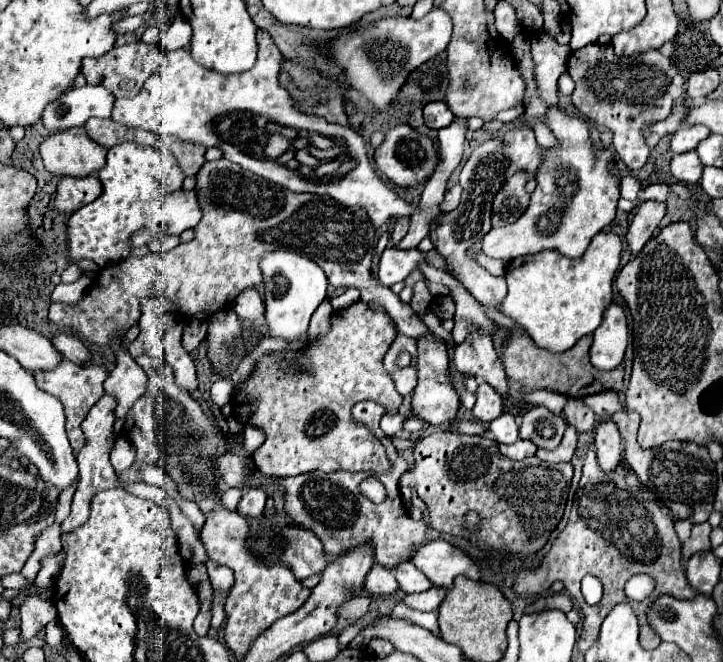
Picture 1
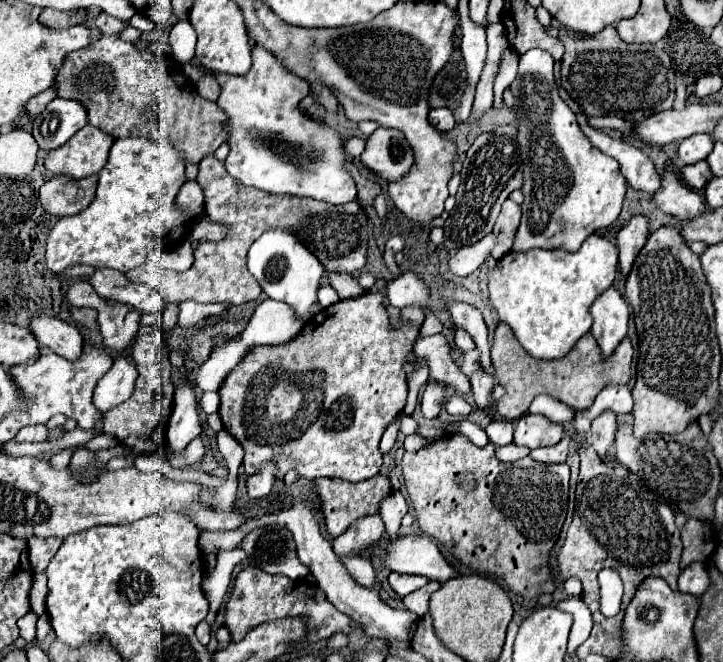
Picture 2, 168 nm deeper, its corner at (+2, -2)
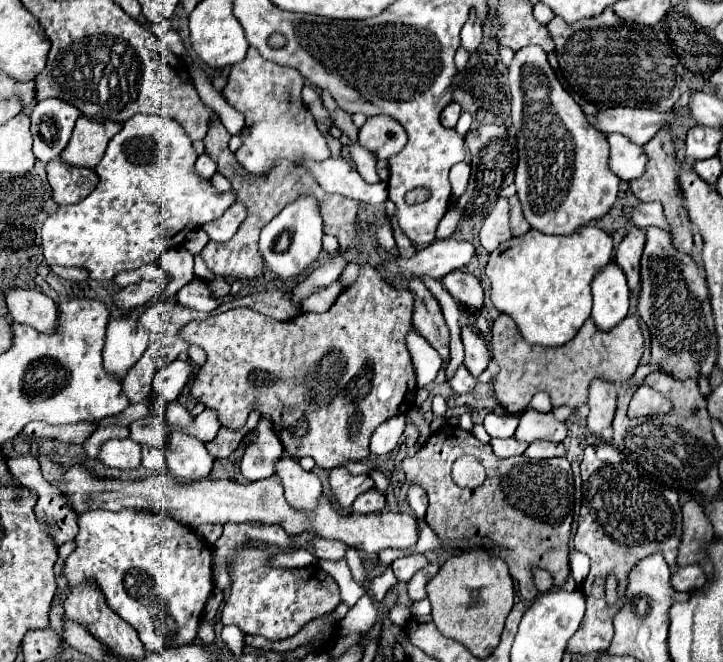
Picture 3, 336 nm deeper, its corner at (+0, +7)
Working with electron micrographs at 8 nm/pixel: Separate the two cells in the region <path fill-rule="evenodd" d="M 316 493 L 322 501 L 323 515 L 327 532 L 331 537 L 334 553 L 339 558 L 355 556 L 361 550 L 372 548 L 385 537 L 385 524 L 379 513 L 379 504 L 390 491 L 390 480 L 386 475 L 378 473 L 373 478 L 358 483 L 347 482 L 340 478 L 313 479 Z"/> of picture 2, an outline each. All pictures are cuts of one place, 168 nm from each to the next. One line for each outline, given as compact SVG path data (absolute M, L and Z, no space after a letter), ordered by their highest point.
M378 473L373 478L361 480L358 483L347 482L340 478L317 478L313 479L316 493L322 501L323 515L326 521L327 532L331 539L341 536L354 520L361 519L361 516L369 516L379 514L379 504L390 491L390 480L386 475Z
M373 514L354 520L341 536L331 539L334 553L339 558L355 556L361 550L372 548L385 537L385 524L382 516Z

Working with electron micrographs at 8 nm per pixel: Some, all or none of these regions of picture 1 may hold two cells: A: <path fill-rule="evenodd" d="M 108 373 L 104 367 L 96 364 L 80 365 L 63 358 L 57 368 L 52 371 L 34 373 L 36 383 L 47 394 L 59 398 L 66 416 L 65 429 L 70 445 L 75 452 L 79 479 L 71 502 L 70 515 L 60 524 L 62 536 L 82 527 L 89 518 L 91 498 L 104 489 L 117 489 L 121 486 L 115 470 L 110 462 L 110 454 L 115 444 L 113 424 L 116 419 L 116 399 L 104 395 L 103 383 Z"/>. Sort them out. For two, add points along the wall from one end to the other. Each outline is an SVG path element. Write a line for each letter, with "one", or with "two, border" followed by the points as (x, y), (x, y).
A: two, border (103, 394), (87, 411), (85, 418), (80, 424), (84, 442), (83, 446), (75, 453)

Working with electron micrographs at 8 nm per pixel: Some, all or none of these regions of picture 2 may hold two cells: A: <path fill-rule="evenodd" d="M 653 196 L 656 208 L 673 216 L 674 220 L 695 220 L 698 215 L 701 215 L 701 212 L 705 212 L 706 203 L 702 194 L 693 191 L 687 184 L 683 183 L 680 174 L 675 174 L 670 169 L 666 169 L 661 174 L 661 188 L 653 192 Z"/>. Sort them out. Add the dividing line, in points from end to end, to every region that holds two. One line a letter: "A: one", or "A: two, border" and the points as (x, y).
A: one

